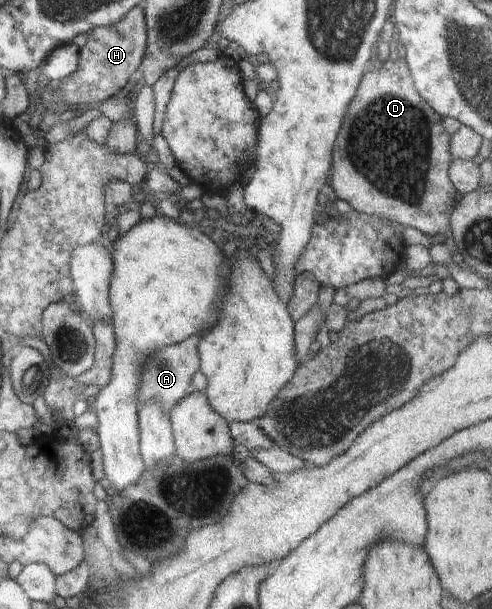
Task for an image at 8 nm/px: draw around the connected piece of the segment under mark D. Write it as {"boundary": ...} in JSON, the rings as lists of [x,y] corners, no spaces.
{"boundary":[[[387,59],[383,62],[381,68],[369,68],[362,74],[356,95],[349,103],[347,112],[342,120],[341,130],[338,132],[337,142],[335,142],[332,150],[332,175],[330,176],[330,186],[333,188],[338,199],[348,202],[353,210],[366,215],[375,215],[396,224],[399,229],[413,227],[429,236],[437,236],[438,233],[445,233],[450,223],[451,210],[453,206],[459,202],[459,192],[453,186],[452,180],[448,177],[448,170],[452,160],[454,159],[450,151],[450,134],[445,131],[442,123],[443,117],[440,117],[433,110],[428,102],[417,92],[412,81],[410,70],[405,59]]]}

